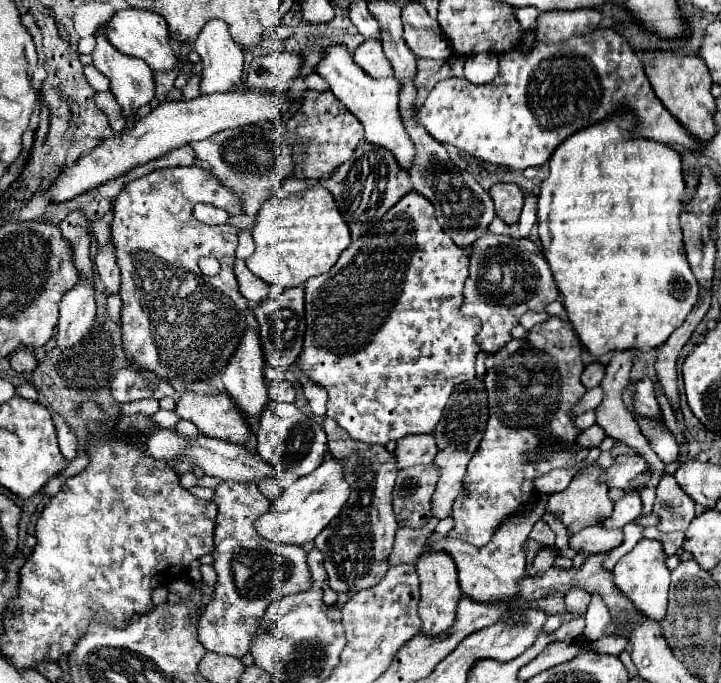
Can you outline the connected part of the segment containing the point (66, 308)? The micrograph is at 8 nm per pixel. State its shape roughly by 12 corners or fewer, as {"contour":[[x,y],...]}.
{"contour":[[85,278],[59,302],[57,346],[83,340],[95,320]]}

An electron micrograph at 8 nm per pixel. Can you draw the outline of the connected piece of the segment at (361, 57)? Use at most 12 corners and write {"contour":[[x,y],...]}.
{"contour":[[365,40],[355,50],[355,62],[373,78],[387,78],[393,68],[381,42]]}

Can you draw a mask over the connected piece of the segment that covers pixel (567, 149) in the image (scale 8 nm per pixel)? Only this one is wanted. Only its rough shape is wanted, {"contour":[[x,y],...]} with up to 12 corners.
{"contour":[[619,112],[569,136],[543,256],[595,354],[697,302],[681,156]]}

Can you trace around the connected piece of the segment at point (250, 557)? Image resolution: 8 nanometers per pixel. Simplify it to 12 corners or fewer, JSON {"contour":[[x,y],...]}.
{"contour":[[221,482],[207,650],[241,658],[277,598],[311,584],[307,552],[255,532],[271,502]]}

